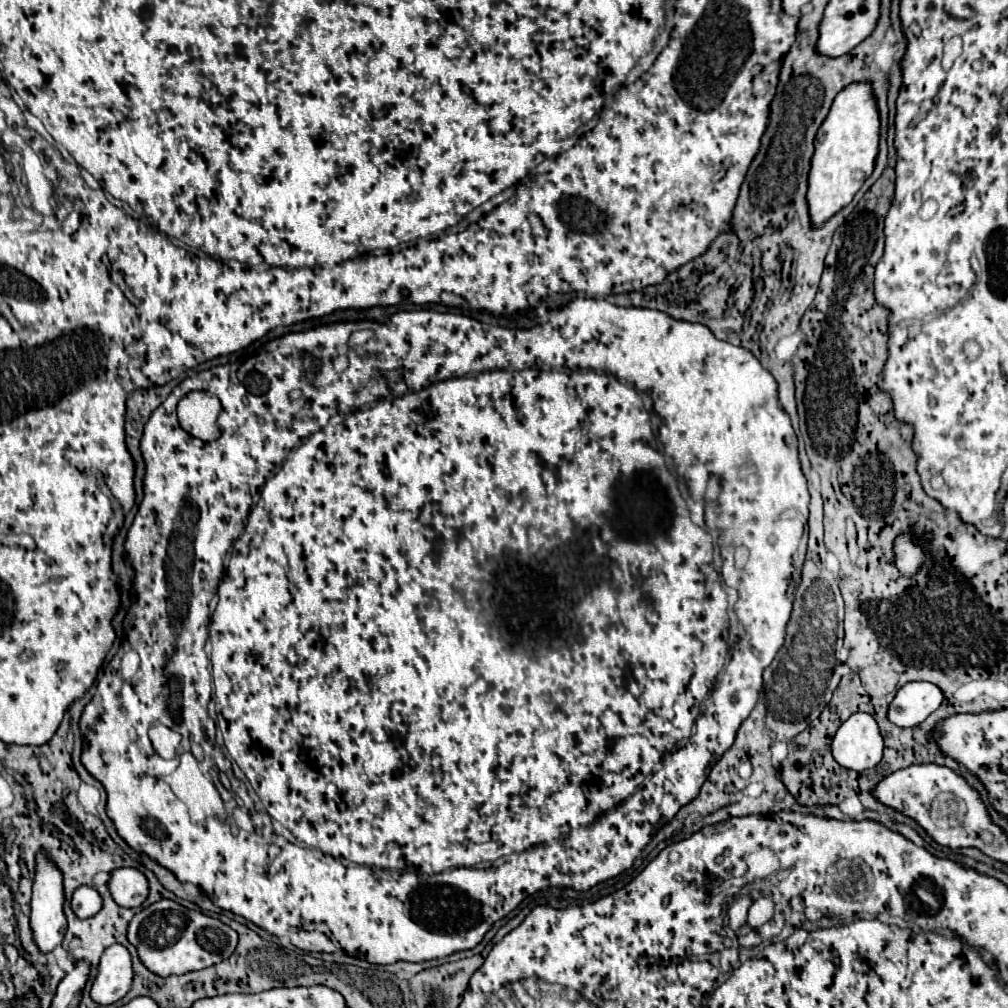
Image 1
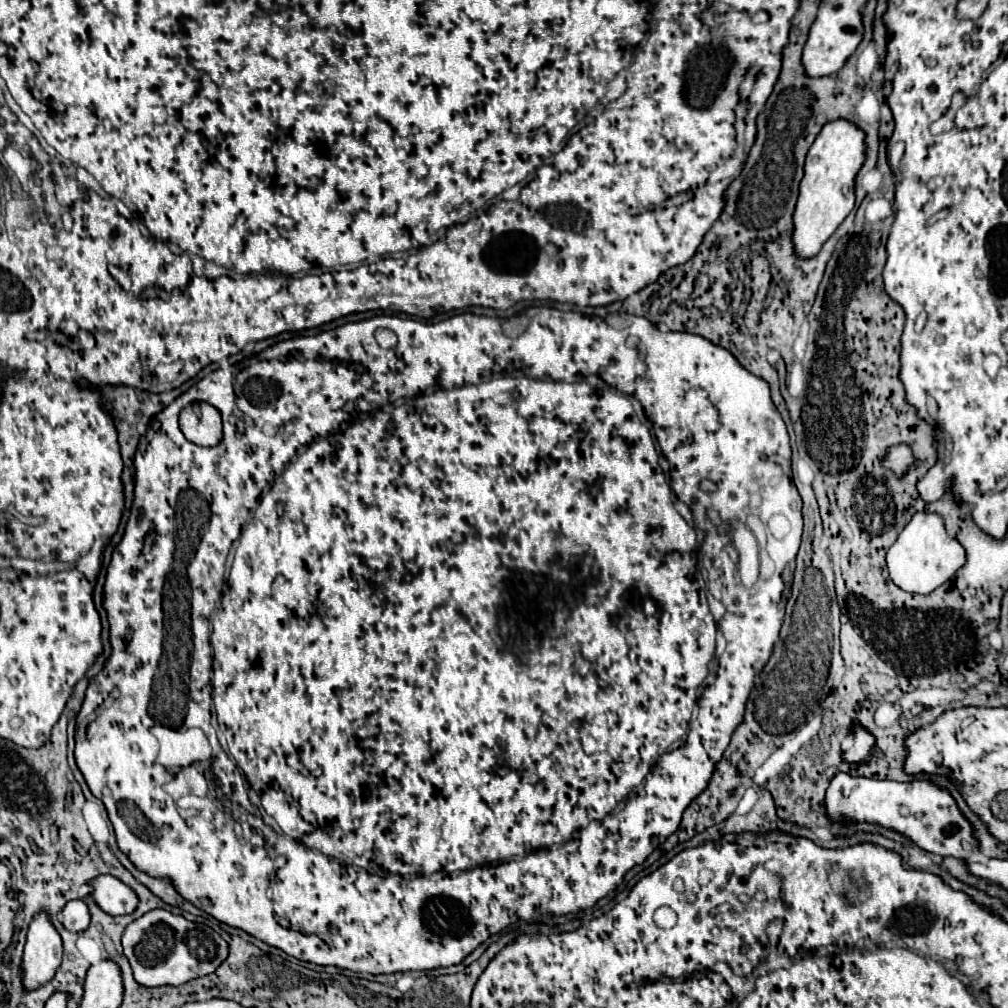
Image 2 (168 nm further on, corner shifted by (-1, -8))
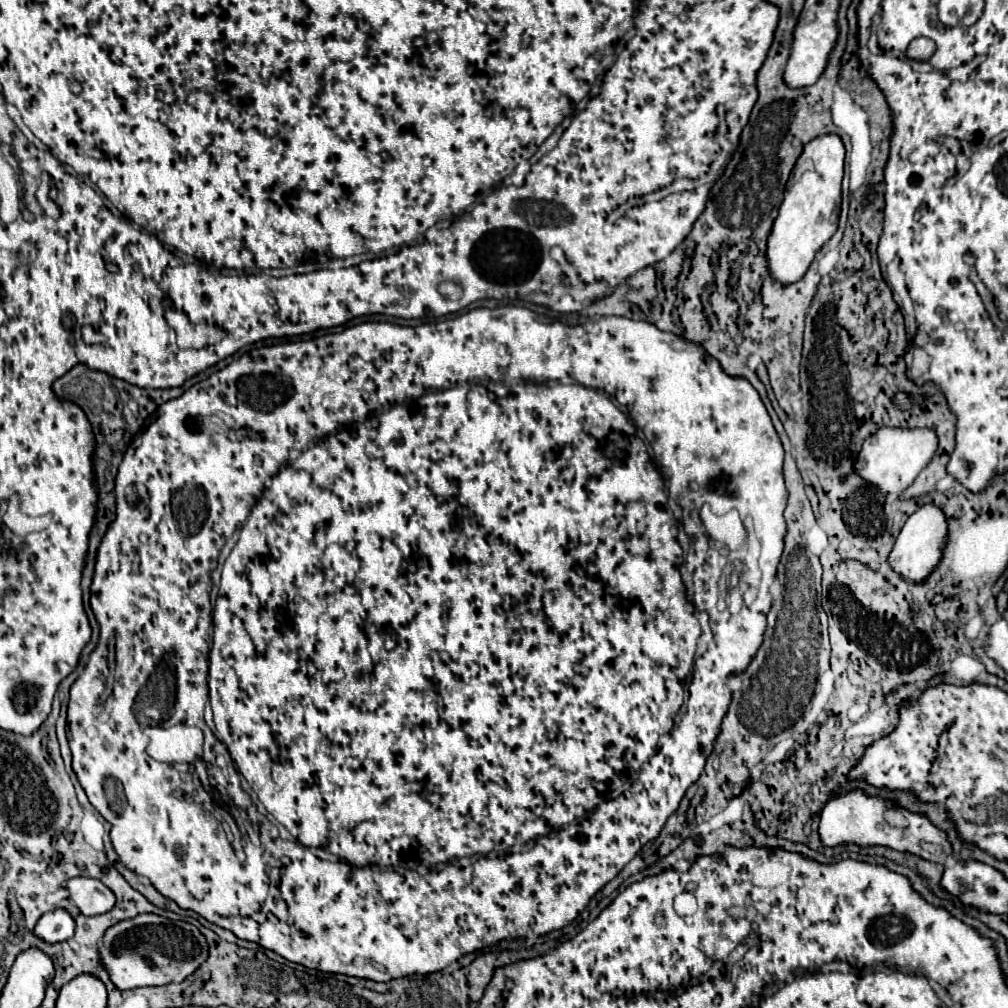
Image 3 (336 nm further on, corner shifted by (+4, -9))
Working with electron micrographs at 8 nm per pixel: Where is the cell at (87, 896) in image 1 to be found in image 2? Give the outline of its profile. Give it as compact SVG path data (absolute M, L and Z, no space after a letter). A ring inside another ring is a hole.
M81 899L69 901L63 907L63 925L65 925L65 929L69 929L73 933L81 933L89 927L89 921L91 921L89 907Z

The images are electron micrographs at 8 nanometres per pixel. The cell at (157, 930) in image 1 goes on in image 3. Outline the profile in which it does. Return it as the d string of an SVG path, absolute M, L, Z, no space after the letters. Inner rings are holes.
M138 914L130 920L110 926L98 946L100 964L108 970L110 980L118 990L140 986L164 986L188 978L206 958L208 944L196 926L188 922L172 922L156 914Z

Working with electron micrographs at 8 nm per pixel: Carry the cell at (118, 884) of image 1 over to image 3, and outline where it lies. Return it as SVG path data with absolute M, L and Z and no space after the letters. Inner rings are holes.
M70 878L66 882L66 890L70 892L70 900L78 906L84 916L98 916L112 910L116 898L112 890L108 890L100 880L94 878Z

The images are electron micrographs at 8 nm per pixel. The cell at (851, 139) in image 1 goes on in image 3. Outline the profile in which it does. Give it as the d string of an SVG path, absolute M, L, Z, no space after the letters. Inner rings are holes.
M834 134L818 136L804 146L790 180L786 182L784 200L768 236L766 260L774 282L782 286L798 282L806 274L816 252L834 236L842 202L840 184L844 176L844 152L842 140Z

